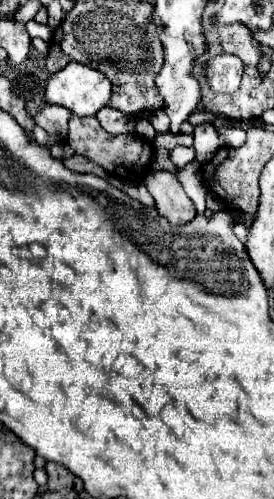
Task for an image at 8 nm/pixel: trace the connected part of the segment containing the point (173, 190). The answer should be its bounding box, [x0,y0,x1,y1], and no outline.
[147,170,195,226]

